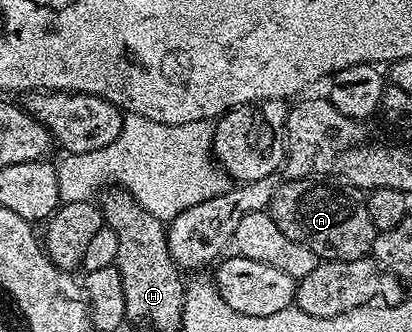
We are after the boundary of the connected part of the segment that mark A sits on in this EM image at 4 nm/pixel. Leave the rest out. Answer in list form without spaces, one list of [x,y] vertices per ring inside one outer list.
[[[326,177],[287,178],[285,182],[275,186],[268,210],[272,221],[292,241],[308,245],[322,261],[365,259],[373,252],[376,232],[359,188]]]

